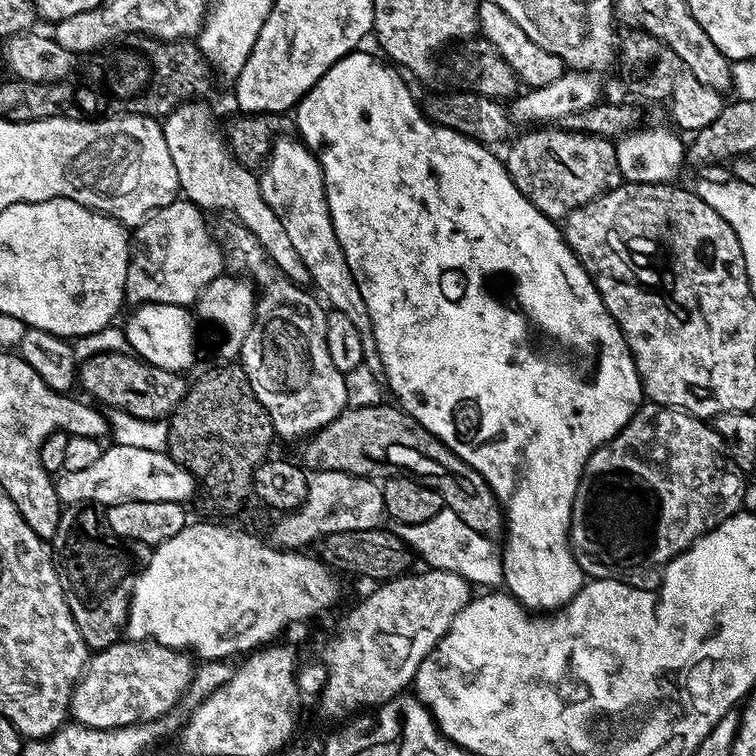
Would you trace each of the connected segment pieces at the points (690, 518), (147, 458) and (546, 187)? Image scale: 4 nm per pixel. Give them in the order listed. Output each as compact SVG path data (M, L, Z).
M651 402L641 403L636 413L630 418L627 426L614 438L610 438L598 451L590 457L584 467L584 473L580 479L580 485L574 498L572 507L572 531L570 543L574 549L574 555L578 566L584 571L585 577L593 580L617 580L628 584L632 588L655 589L660 583L661 568L678 555L688 549L696 539L718 526L726 518L730 518L736 512L741 511L744 503L745 477L742 478L741 469L728 457L728 453L711 423L705 422L701 417L692 416L689 412L681 412L678 408L664 408L660 404Z
M113 443L112 448L101 451L98 462L83 470L63 471L55 477L54 490L61 505L91 504L107 506L118 502L188 502L192 491L197 491L196 479L178 462L174 462L167 451L140 449Z
M540 126L525 132L528 132L525 136L517 135L511 141L513 144L508 156L506 155L506 167L514 186L518 186L520 193L542 215L553 218L566 217L578 206L598 198L603 192L616 188L622 182L618 170L616 145L611 139L603 136L588 136L585 132L568 132L559 126Z

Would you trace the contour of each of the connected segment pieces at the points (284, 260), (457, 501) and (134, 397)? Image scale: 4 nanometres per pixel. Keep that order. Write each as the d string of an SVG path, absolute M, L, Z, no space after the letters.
M204 100L185 101L161 123L170 158L174 159L178 173L181 195L202 210L224 210L234 214L233 217L258 238L268 259L279 266L286 279L301 286L311 285L310 270L306 270L302 258L298 258L286 229L278 222L278 214L274 214L262 198L257 173L234 159L227 139L221 131L216 131L214 114L206 103Z
M387 402L379 404L347 407L334 422L318 429L303 441L299 459L308 470L325 472L345 472L355 476L367 476L377 482L390 476L413 476L418 482L438 490L446 508L454 510L470 530L478 530L478 534L500 538L506 532L506 517L494 490L450 446L446 446L426 426L419 424L414 417L403 408Z
M127 351L100 353L83 361L78 368L79 387L84 387L93 396L93 401L101 400L96 402L109 404L109 409L124 411L134 418L146 420L163 421L171 417L188 395L189 381L184 379L179 372L147 364L139 356Z

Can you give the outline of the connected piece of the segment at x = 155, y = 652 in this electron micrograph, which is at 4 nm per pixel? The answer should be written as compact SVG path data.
M125 639L108 648L99 649L89 659L75 688L70 695L70 716L75 723L85 724L88 728L127 728L130 724L143 724L145 720L158 720L169 715L172 707L185 699L192 684L194 664L184 660L185 653L172 648L164 648L155 642L141 642Z

